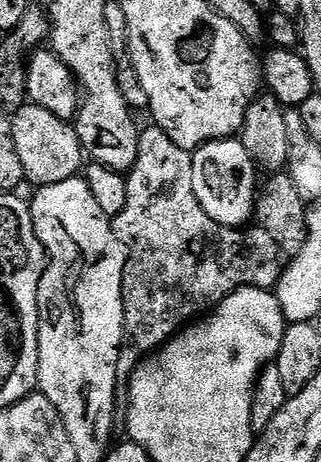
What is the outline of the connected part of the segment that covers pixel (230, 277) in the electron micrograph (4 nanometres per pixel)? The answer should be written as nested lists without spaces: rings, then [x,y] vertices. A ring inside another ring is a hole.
[[[154,126],[144,127],[139,133],[137,162],[125,176],[128,204],[113,218],[117,238],[129,242],[123,275],[125,343],[119,354],[119,382],[123,386],[130,385],[135,367],[144,356],[156,348],[162,348],[176,332],[192,323],[200,314],[215,309],[226,296],[239,288],[274,289],[283,275],[284,253],[265,229],[258,226],[230,228],[213,222],[213,218],[205,214],[193,190],[191,158],[192,153],[177,146],[177,142],[173,142],[165,130]]]

